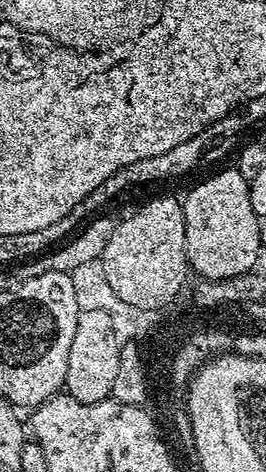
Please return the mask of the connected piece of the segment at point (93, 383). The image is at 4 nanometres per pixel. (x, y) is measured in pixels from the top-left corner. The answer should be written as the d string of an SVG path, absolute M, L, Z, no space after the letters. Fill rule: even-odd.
M105 310L81 312L79 321L76 322L71 353L68 358L68 374L65 379L68 395L88 404L108 399L112 395L115 375L119 370L120 345L120 337L115 334L111 318Z

